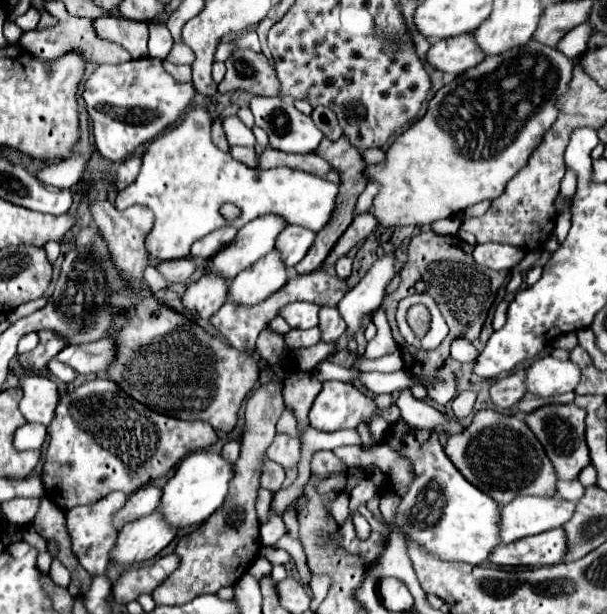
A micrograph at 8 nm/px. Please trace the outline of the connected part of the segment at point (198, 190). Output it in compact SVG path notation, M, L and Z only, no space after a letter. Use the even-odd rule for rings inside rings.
M191 105L173 127L149 141L137 179L115 199L117 209L141 203L153 211L153 231L147 235L151 257L161 261L189 257L189 249L197 239L225 225L241 229L265 213L283 215L287 223L315 233L329 223L339 195L335 183L291 167L251 169L213 143L211 123L213 119L207 107ZM225 203L237 205L241 215L231 221L225 219L219 211Z

